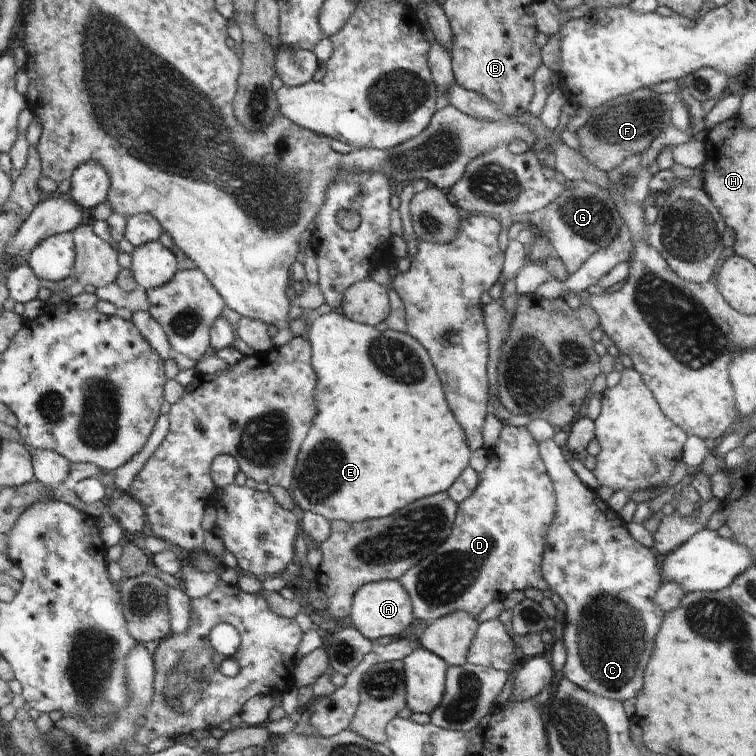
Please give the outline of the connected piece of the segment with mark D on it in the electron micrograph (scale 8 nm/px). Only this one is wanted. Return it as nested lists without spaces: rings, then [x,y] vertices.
[[[504,425],[497,445],[489,450],[488,461],[484,472],[479,474],[479,484],[474,493],[458,504],[456,523],[449,539],[397,581],[409,594],[413,616],[418,620],[430,623],[454,612],[464,612],[477,618],[490,608],[490,604],[494,604],[494,600],[510,600],[518,590],[549,589],[542,573],[542,558],[548,550],[546,536],[549,535],[549,525],[556,515],[556,494],[540,450],[524,427]]]

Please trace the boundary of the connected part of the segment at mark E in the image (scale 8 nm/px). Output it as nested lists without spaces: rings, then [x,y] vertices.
[[[312,309],[305,312],[301,319],[308,324],[305,332],[306,340],[308,342],[314,340],[313,368],[318,368],[318,396],[314,396],[313,400],[318,400],[318,420],[313,421],[313,425],[309,429],[310,436],[305,437],[306,444],[302,444],[302,452],[298,452],[298,468],[293,469],[293,476],[298,476],[298,480],[294,480],[294,488],[288,490],[295,505],[304,511],[324,517],[331,524],[334,518],[338,518],[338,521],[357,522],[372,518],[384,518],[388,514],[393,515],[394,512],[401,511],[403,507],[419,499],[448,491],[448,488],[456,482],[460,474],[469,466],[472,450],[468,447],[467,437],[461,424],[448,407],[440,376],[438,376],[438,372],[436,372],[424,346],[418,340],[409,336],[408,332],[400,333],[391,329],[380,332],[378,328],[371,325],[349,320],[339,309],[332,310],[332,312],[323,316],[315,315],[315,310]]]

